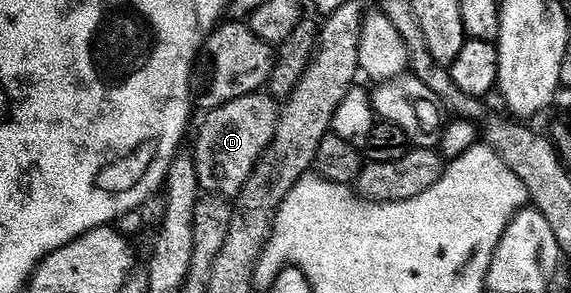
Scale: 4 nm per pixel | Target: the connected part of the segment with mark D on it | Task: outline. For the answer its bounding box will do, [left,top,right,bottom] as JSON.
[192,92,280,199]

